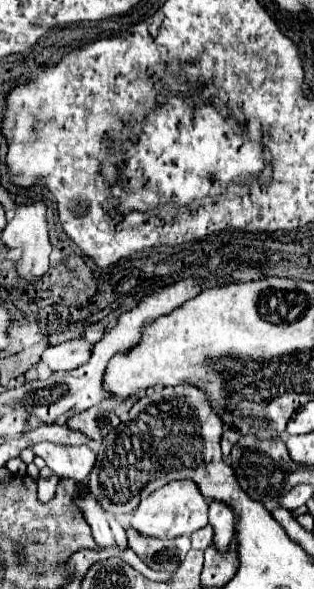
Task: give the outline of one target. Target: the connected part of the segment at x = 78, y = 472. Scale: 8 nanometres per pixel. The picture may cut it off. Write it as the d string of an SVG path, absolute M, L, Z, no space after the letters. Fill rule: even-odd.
M32 443L30 449L40 455L46 465L54 471L54 475L62 477L70 477L76 481L86 481L88 473L94 465L94 451L88 445L56 445L56 443Z

